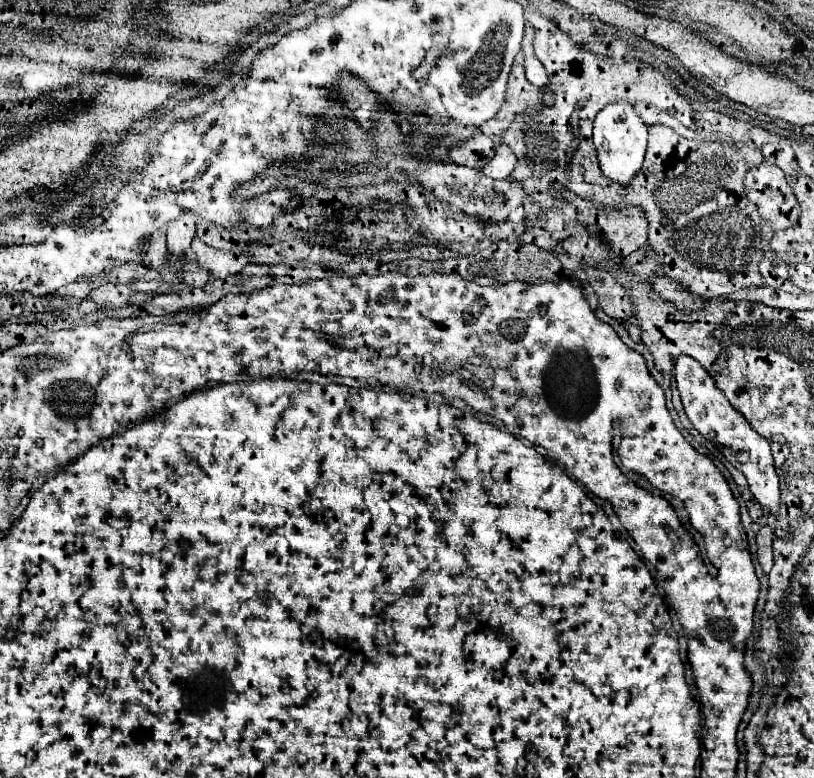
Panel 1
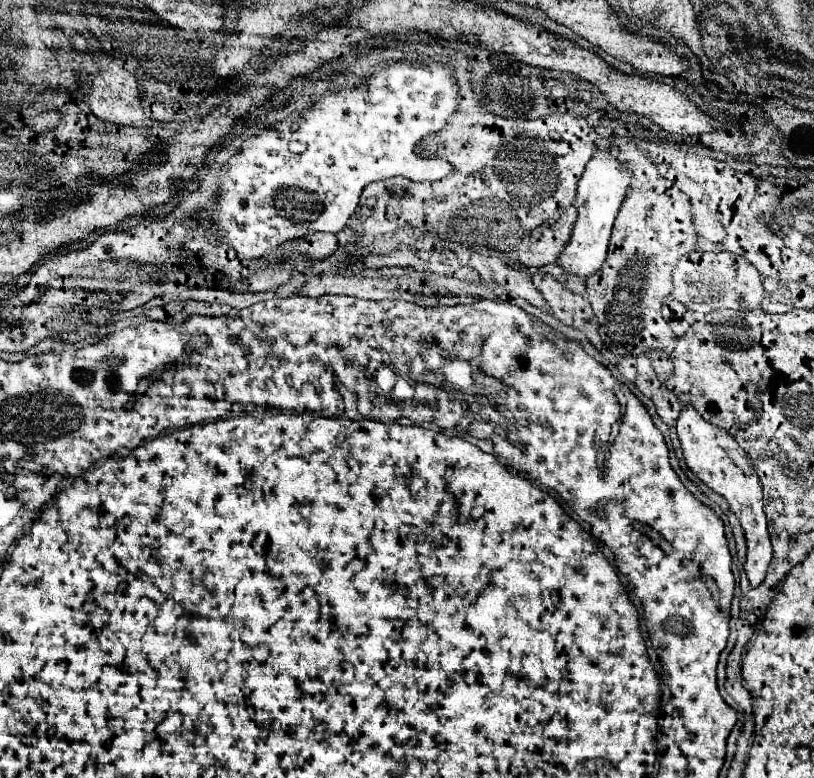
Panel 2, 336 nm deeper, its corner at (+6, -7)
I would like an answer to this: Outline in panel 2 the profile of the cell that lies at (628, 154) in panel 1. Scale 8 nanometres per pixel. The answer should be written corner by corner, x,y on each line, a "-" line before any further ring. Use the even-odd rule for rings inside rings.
616,149
596,151
594,157
588,161
586,171
578,183
578,193
576,193
576,201
574,201
574,205
578,209
578,219
574,221
570,241
558,255
558,265
562,267
564,273
586,279
602,267
602,263
606,259
606,251
608,251
612,223
618,215
618,209
622,205
630,179
632,179
630,171
624,169
622,163
616,159

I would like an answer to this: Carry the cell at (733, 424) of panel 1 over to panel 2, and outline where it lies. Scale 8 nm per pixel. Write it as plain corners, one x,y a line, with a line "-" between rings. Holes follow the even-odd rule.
692,407
682,409
676,421
676,429
678,429
678,437
680,437
680,445
682,445
682,453
688,469
714,493
722,495
728,501
730,511
740,519
744,537
746,537
746,547
748,547
744,571
748,575
750,587
758,587
766,577
766,569
772,559
772,545
766,529
762,485
752,469
750,457
728,433
724,433
724,429
714,427
712,423
706,423

